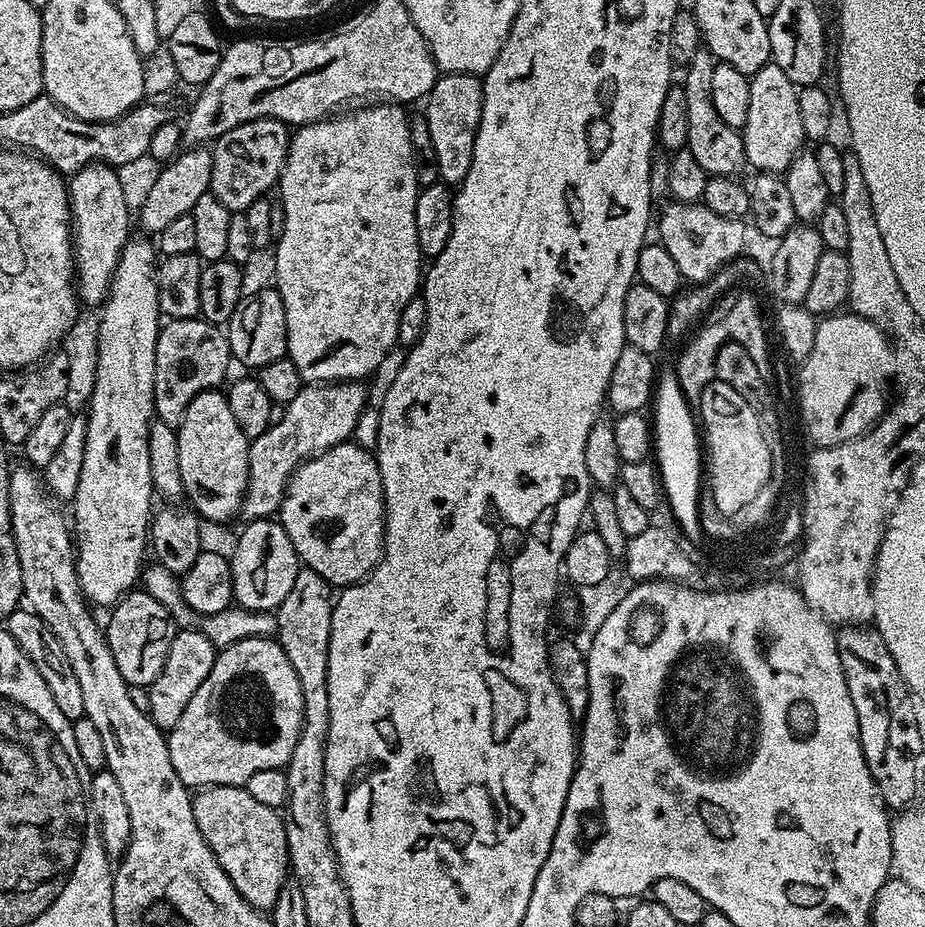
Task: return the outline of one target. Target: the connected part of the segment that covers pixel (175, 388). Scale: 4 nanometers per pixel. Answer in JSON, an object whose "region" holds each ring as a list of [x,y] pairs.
{"region":[[[203,318],[168,320],[160,329],[156,347],[155,415],[166,422],[166,426],[179,429],[186,406],[190,406],[199,392],[219,389],[225,383],[228,364],[232,363],[227,335],[217,325]]]}

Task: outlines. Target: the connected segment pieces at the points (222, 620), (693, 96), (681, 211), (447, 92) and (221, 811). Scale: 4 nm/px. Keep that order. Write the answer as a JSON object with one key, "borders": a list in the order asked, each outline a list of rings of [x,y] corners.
{"borders":[[[[159,566],[151,567],[143,569],[143,591],[148,592],[158,602],[162,602],[162,606],[166,606],[166,610],[181,629],[195,628],[198,625],[200,632],[206,634],[206,638],[210,638],[210,642],[216,649],[228,648],[234,642],[242,642],[246,638],[275,637],[276,618],[272,612],[255,612],[249,608],[233,606],[226,610],[218,610],[218,614],[214,614],[213,616],[200,617],[193,608],[186,606],[186,602],[180,593],[179,579],[173,576],[170,570]]],[[[701,46],[690,58],[690,62],[683,69],[684,80],[682,87],[686,96],[686,120],[687,120],[687,142],[686,150],[697,159],[704,172],[710,176],[735,177],[747,160],[745,158],[745,146],[743,135],[735,128],[726,125],[719,117],[718,110],[714,107],[712,96],[712,76],[717,66],[717,59]]],[[[668,202],[663,205],[664,213],[660,216],[659,243],[670,250],[674,263],[678,265],[681,277],[693,285],[704,284],[720,268],[726,267],[739,257],[744,248],[743,219],[731,220],[714,214],[703,202],[682,204]]],[[[449,72],[436,77],[436,85],[426,97],[428,109],[422,115],[428,119],[430,142],[434,142],[434,158],[439,179],[449,186],[459,186],[470,170],[474,158],[474,138],[480,129],[484,85],[480,76]]],[[[214,786],[201,788],[192,796],[194,822],[206,838],[206,846],[218,858],[218,866],[226,870],[234,890],[250,902],[250,906],[270,910],[278,902],[280,888],[290,876],[288,843],[284,817],[277,809],[257,802],[247,787]]]]}

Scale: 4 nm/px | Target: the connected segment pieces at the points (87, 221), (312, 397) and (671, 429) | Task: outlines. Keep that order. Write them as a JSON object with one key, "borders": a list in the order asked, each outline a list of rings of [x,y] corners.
{"borders":[[[[87,164],[82,170],[71,173],[67,181],[68,205],[72,211],[72,255],[74,257],[74,287],[81,305],[103,305],[108,296],[108,287],[118,258],[124,249],[124,243],[130,238],[128,232],[128,196],[124,193],[124,184],[120,181],[121,173],[111,164]]],[[[337,382],[335,384],[304,384],[298,390],[298,394],[289,404],[284,405],[284,413],[282,418],[272,423],[272,425],[263,432],[263,434],[254,441],[251,441],[248,446],[248,488],[244,491],[244,502],[242,505],[242,512],[248,520],[263,520],[265,518],[272,518],[279,513],[280,503],[284,497],[284,491],[288,489],[288,480],[296,472],[297,466],[303,464],[304,461],[316,456],[320,452],[325,452],[328,448],[333,448],[336,444],[345,443],[352,436],[354,426],[358,424],[358,418],[363,414],[365,408],[369,407],[370,400],[368,400],[368,392],[364,389],[365,385],[360,382]]],[[[661,375],[654,389],[654,456],[658,461],[658,471],[662,481],[662,492],[672,507],[673,518],[679,531],[684,531],[690,539],[702,536],[700,527],[700,487],[702,483],[702,444],[698,432],[688,428],[694,424],[694,412],[684,398],[683,390],[675,375]]]]}

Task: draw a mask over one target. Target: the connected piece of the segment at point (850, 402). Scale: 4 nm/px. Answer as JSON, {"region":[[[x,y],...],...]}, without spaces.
{"region":[[[829,314],[817,323],[814,346],[809,356],[799,365],[800,412],[804,415],[804,424],[816,446],[844,444],[847,440],[863,436],[884,415],[890,403],[890,385],[898,367],[893,341],[884,329],[855,314],[840,315]]]}

